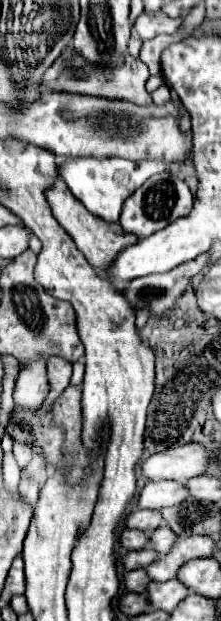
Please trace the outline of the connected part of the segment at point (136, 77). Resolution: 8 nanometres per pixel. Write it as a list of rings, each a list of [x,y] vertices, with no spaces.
[[[67,48],[57,62],[45,72],[43,76],[43,84],[49,86],[51,90],[57,92],[71,92],[71,94],[89,94],[89,96],[107,96],[107,98],[121,98],[127,102],[133,102],[137,106],[151,106],[153,100],[151,96],[145,92],[145,82],[149,78],[147,66],[141,60],[135,60],[131,56],[127,56],[125,64],[121,68],[117,68],[111,76],[103,74],[101,68],[93,68],[89,62],[85,62],[85,58],[81,58],[73,48]]]

